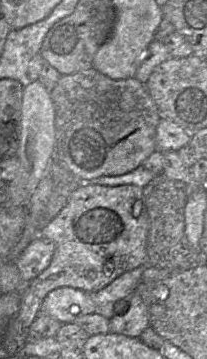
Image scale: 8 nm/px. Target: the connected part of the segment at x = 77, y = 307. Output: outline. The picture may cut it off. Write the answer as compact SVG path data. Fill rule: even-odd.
M71 287L57 288L45 297L40 313L62 324L74 322L83 315L95 313L92 294Z

